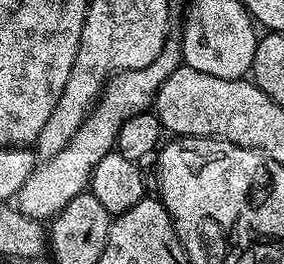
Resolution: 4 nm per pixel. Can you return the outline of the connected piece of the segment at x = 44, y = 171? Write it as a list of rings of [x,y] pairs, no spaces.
[[[170,36],[165,40],[162,52],[158,52],[154,64],[146,64],[146,68],[121,70],[113,74],[100,93],[96,107],[82,124],[82,128],[74,132],[70,144],[66,144],[66,148],[53,158],[41,161],[30,176],[30,180],[22,184],[18,195],[20,213],[28,218],[51,220],[58,212],[62,212],[62,208],[66,208],[66,204],[70,204],[70,200],[74,200],[74,196],[85,193],[89,189],[98,160],[113,153],[122,124],[126,124],[130,116],[145,113],[155,103],[158,88],[166,84],[166,76],[170,76],[170,72],[177,70],[180,65],[182,65],[180,39]]]

